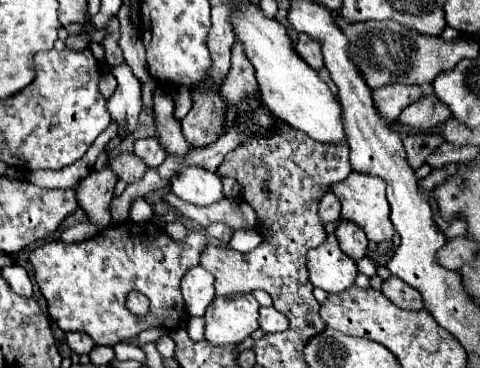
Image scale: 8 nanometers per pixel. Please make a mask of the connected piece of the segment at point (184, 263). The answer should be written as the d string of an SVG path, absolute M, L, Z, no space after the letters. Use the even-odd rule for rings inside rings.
M121 222L121 224L111 224L103 228L91 240L83 240L77 244L65 244L55 240L45 246L39 246L29 254L29 262L33 266L33 274L41 288L41 294L47 300L49 316L63 332L83 332L83 334L89 334L95 344L115 346L119 342L133 340L139 332L149 328L163 328L169 332L175 332L177 328L181 328L181 324L189 318L189 314L181 296L179 282L189 268L201 262L201 254L207 246L209 246L207 236L201 230L191 230L187 232L185 240L175 242L169 236L159 234L153 226L145 222ZM131 290L143 292L151 300L151 310L147 316L135 318L125 308L125 298Z

